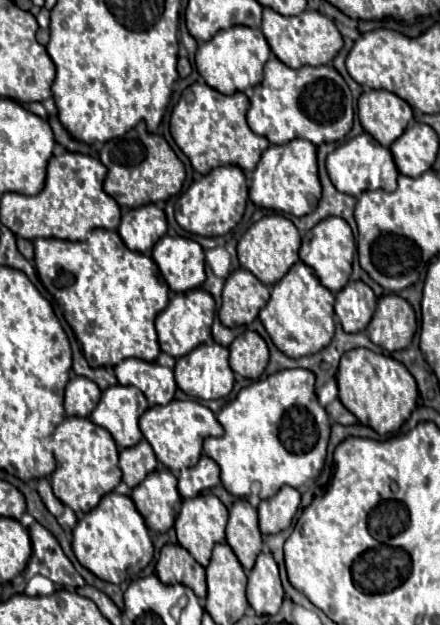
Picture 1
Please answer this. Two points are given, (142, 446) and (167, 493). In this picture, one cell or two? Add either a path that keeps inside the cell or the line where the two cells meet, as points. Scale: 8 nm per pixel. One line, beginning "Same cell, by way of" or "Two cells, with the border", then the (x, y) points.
Two cells, with the border (132, 490), (149, 473), (155, 471), (159, 463)

